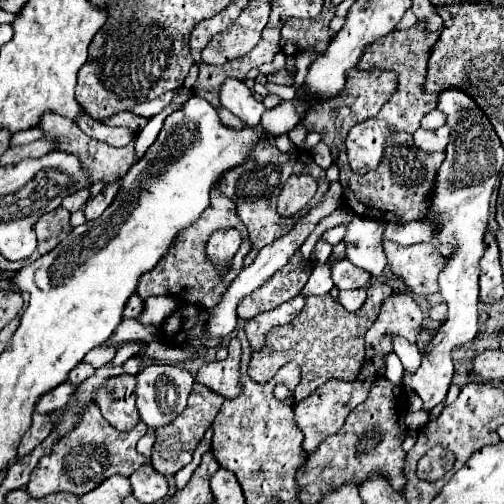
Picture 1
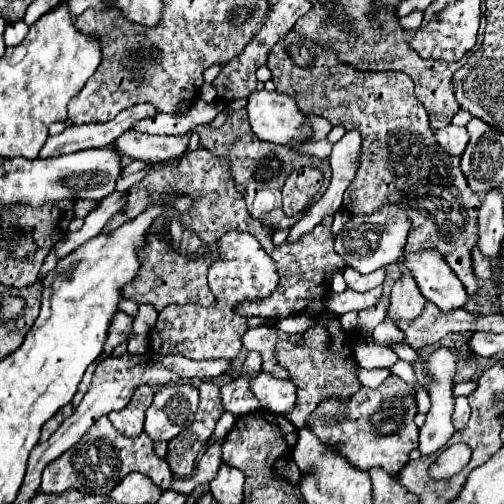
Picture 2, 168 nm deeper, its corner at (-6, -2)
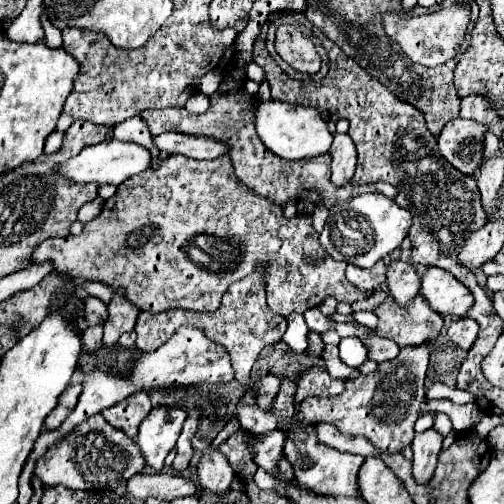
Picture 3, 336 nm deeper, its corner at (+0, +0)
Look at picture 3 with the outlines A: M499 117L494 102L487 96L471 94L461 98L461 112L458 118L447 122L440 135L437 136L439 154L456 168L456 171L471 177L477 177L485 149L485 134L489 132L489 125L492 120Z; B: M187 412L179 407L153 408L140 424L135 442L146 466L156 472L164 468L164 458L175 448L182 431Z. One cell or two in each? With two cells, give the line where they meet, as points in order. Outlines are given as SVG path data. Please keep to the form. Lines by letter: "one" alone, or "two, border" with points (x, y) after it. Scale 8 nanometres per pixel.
A: two, border (459, 117), (476, 119), (488, 125)
B: one

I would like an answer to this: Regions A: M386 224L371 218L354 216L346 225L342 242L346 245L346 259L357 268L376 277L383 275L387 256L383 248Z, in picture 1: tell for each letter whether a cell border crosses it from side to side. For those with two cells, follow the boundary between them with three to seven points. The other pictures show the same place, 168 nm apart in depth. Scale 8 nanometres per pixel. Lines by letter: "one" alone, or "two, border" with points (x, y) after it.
A: one

